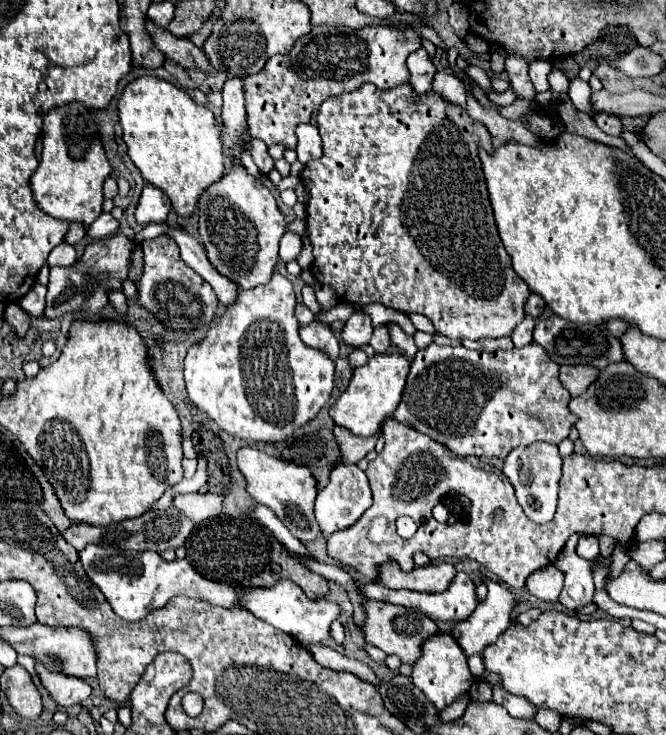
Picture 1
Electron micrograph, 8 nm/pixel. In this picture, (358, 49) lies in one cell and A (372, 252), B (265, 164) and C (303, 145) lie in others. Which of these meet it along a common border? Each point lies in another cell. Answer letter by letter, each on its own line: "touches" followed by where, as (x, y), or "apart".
A: touches (359, 88)
B: touches (261, 139)
C: touches (295, 132)

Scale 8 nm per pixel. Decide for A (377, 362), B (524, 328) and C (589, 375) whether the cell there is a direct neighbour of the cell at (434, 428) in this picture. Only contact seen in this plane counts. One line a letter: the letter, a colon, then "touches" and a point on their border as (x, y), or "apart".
A: touches (402, 391)
B: touches (523, 346)
C: touches (561, 383)

